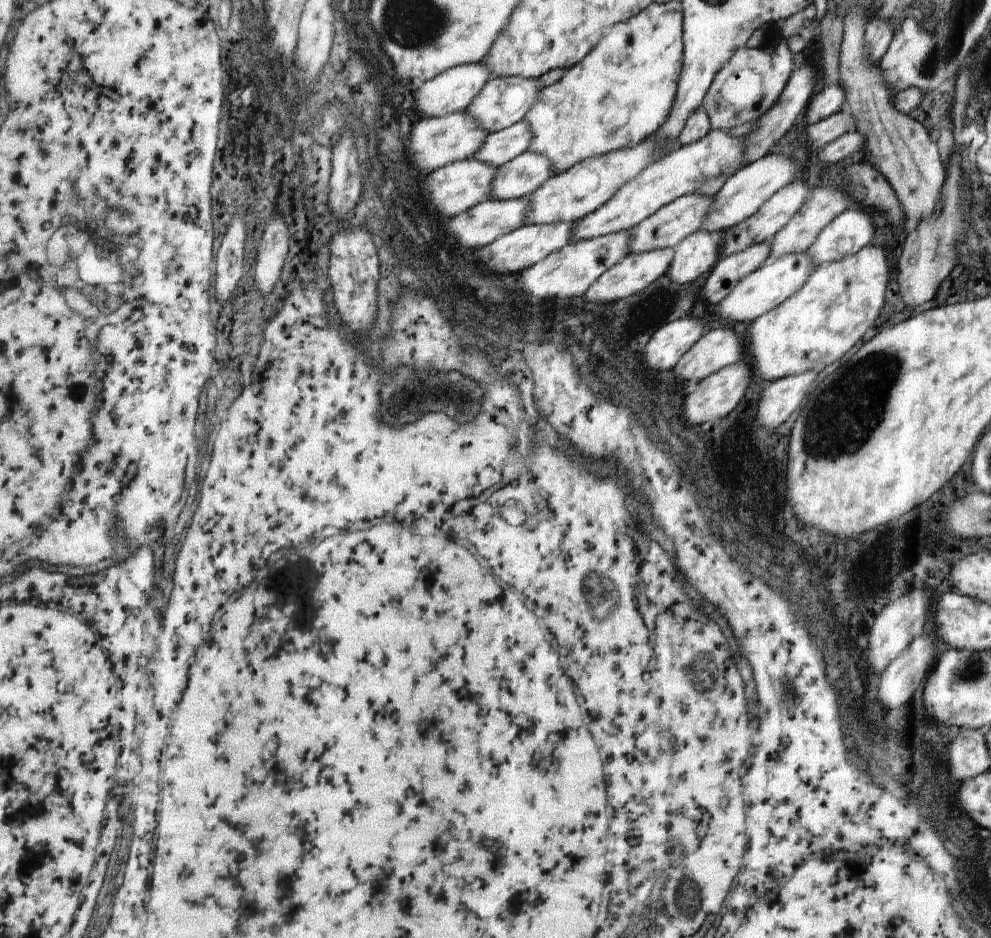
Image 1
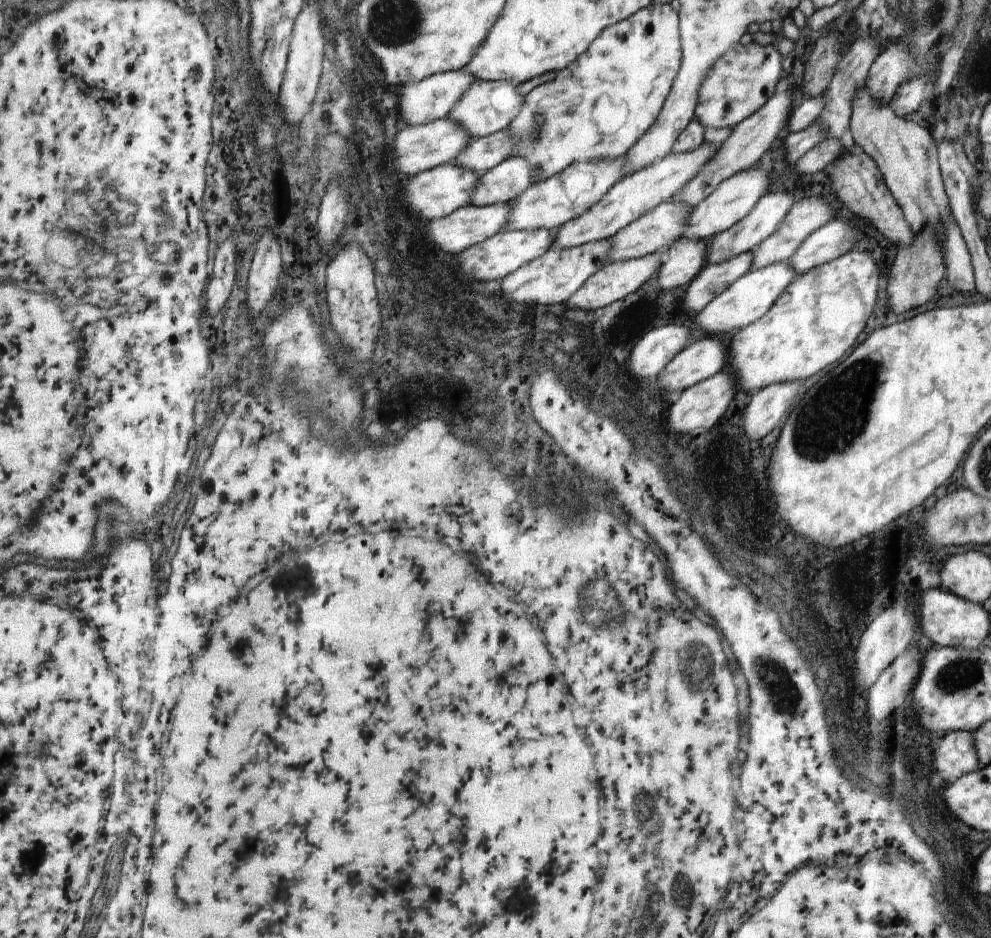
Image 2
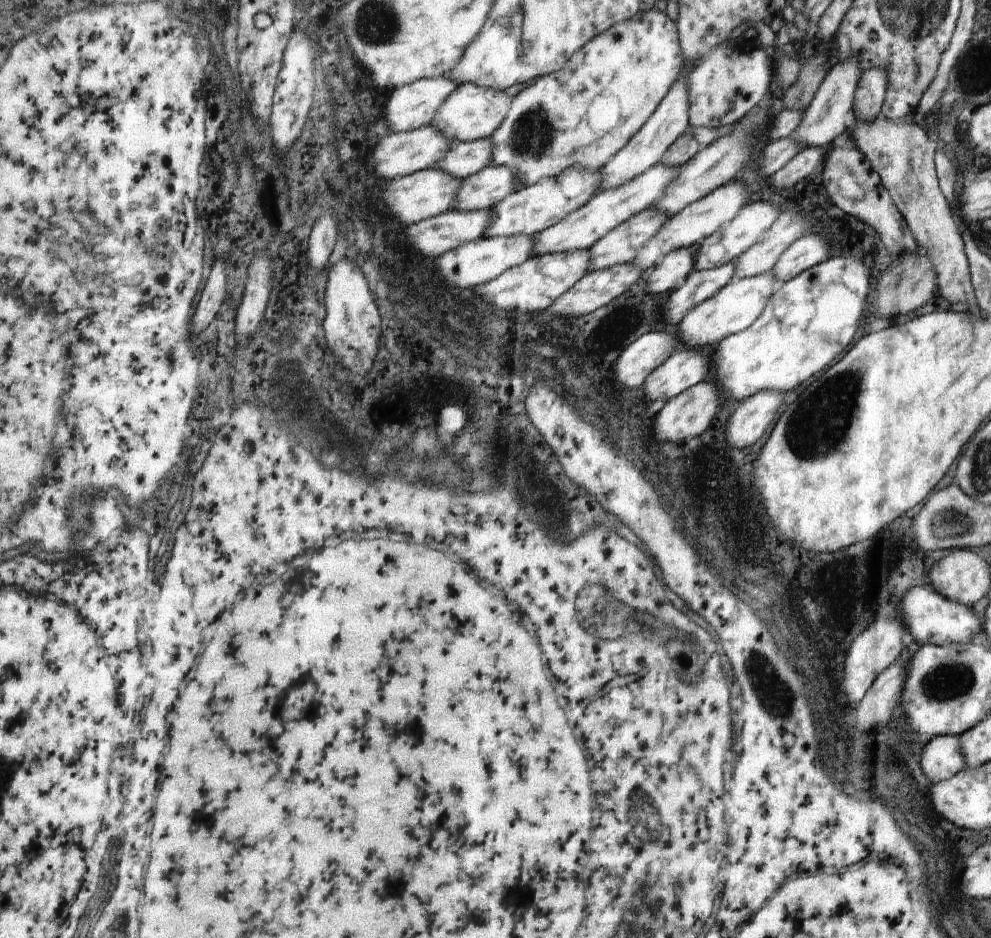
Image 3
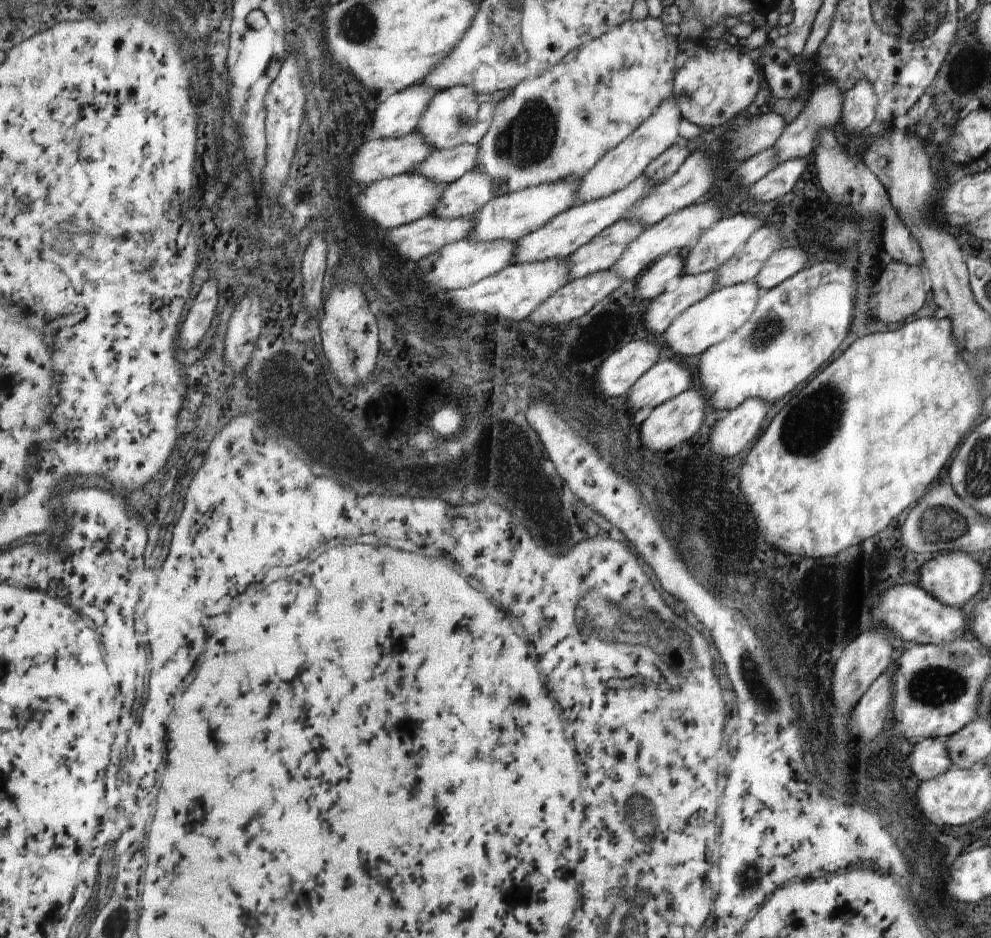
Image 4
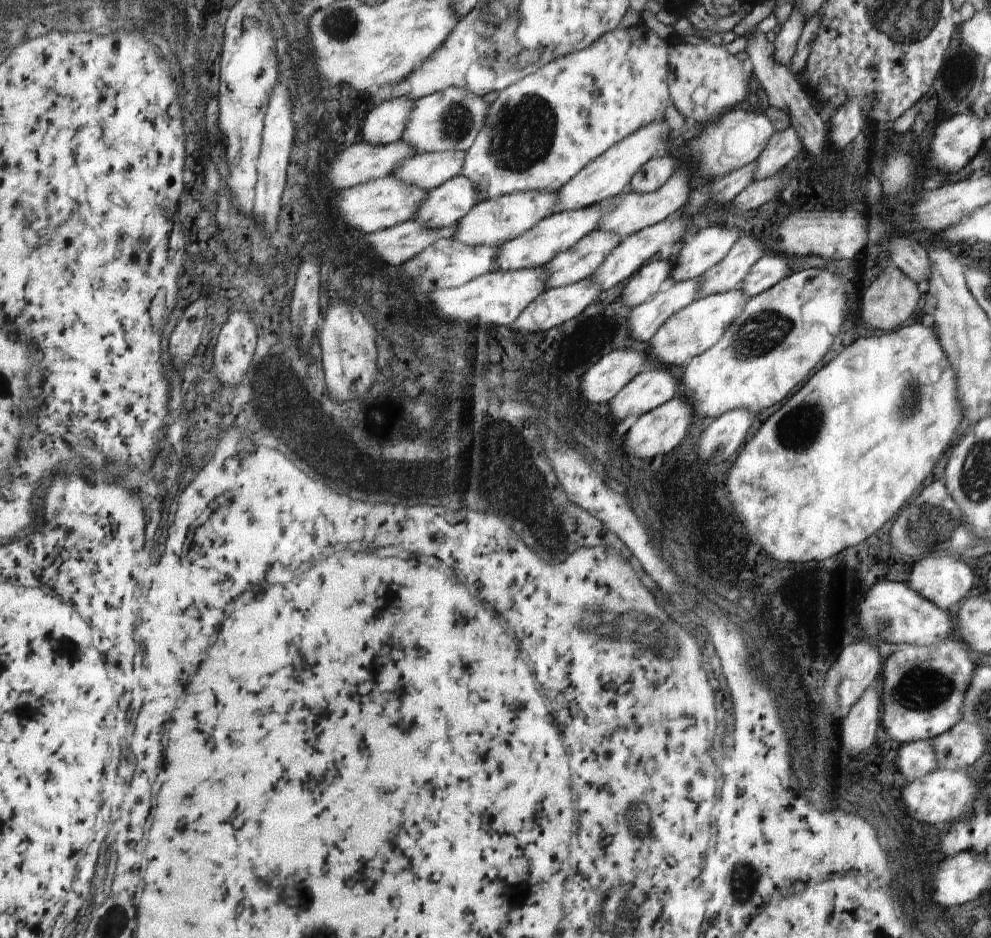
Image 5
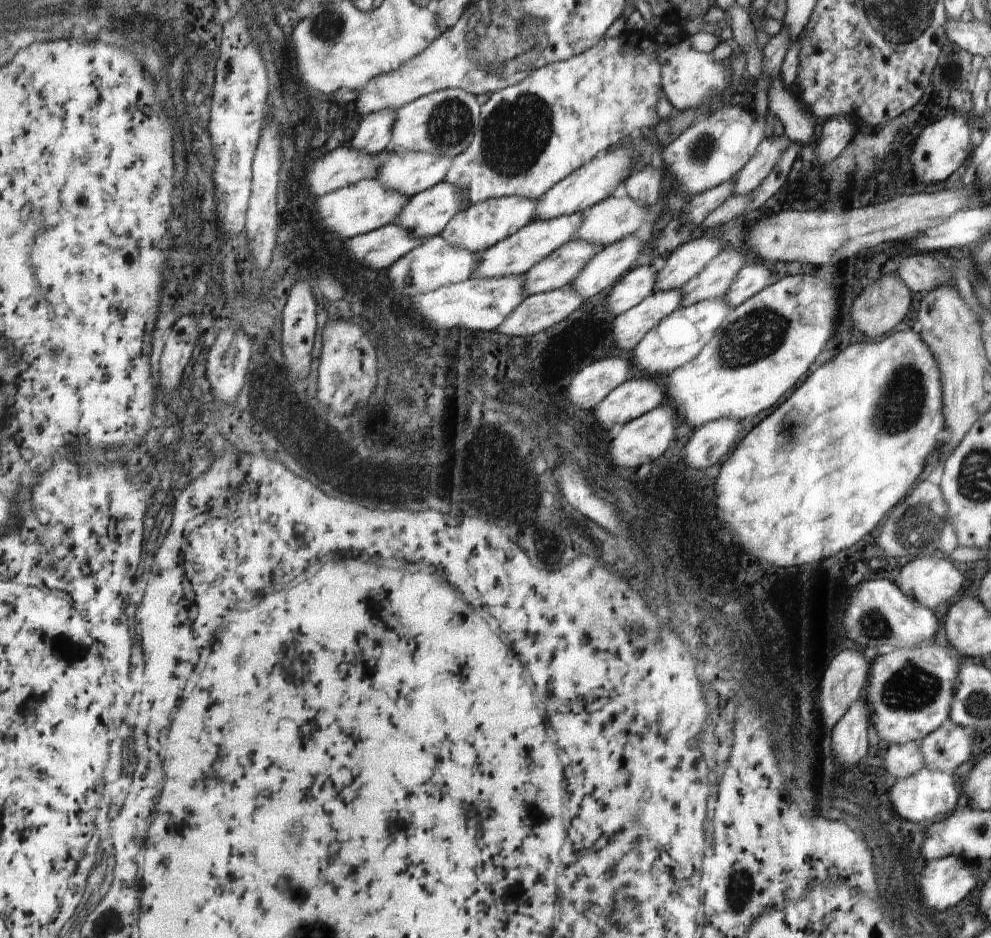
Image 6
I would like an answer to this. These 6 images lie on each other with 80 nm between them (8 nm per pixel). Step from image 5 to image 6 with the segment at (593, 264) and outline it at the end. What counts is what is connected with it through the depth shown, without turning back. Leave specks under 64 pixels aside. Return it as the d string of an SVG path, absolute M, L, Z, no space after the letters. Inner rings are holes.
M568 241L557 248L546 259L536 263L523 278L525 296L547 293L554 289L564 289L573 276L598 251L604 247L595 247L584 241Z

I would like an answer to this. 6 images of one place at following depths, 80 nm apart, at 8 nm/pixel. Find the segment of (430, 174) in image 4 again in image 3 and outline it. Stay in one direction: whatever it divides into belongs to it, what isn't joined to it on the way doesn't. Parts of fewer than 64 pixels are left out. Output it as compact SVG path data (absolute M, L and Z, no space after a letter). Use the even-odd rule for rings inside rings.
M489 138L467 143L458 141L452 144L434 168L442 169L462 181L491 163L492 149L493 143Z

